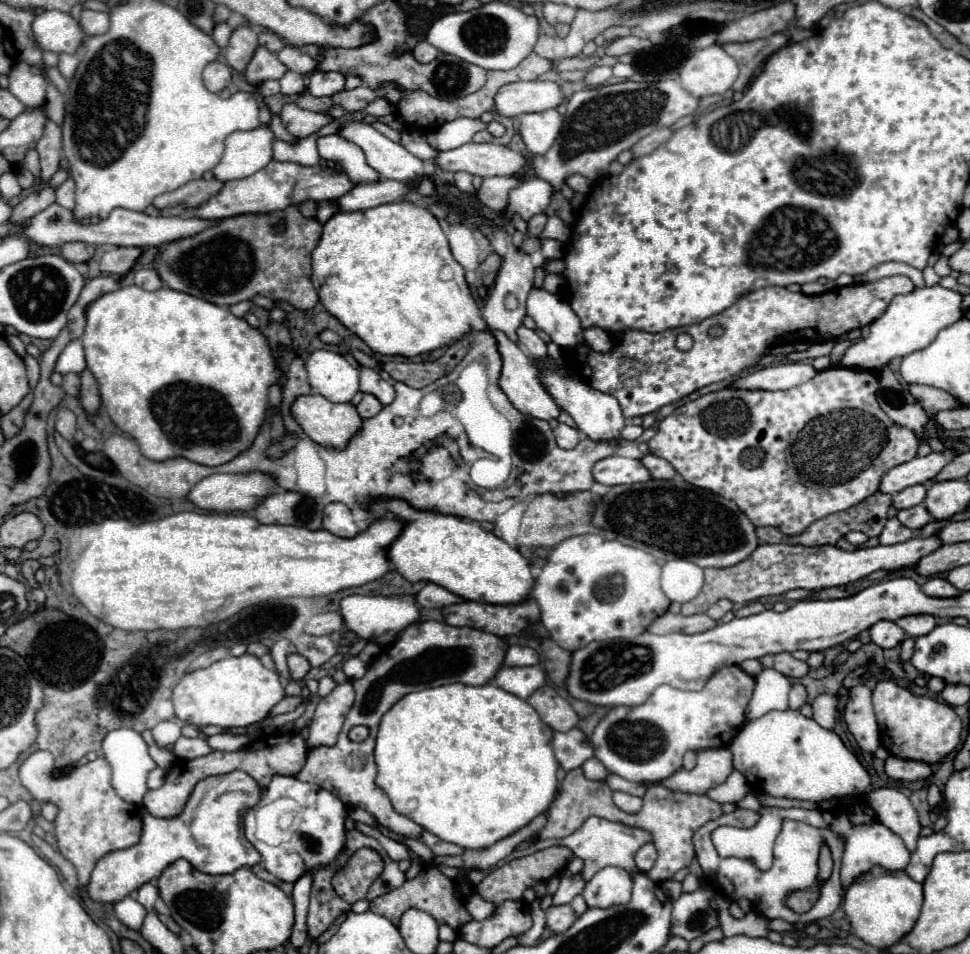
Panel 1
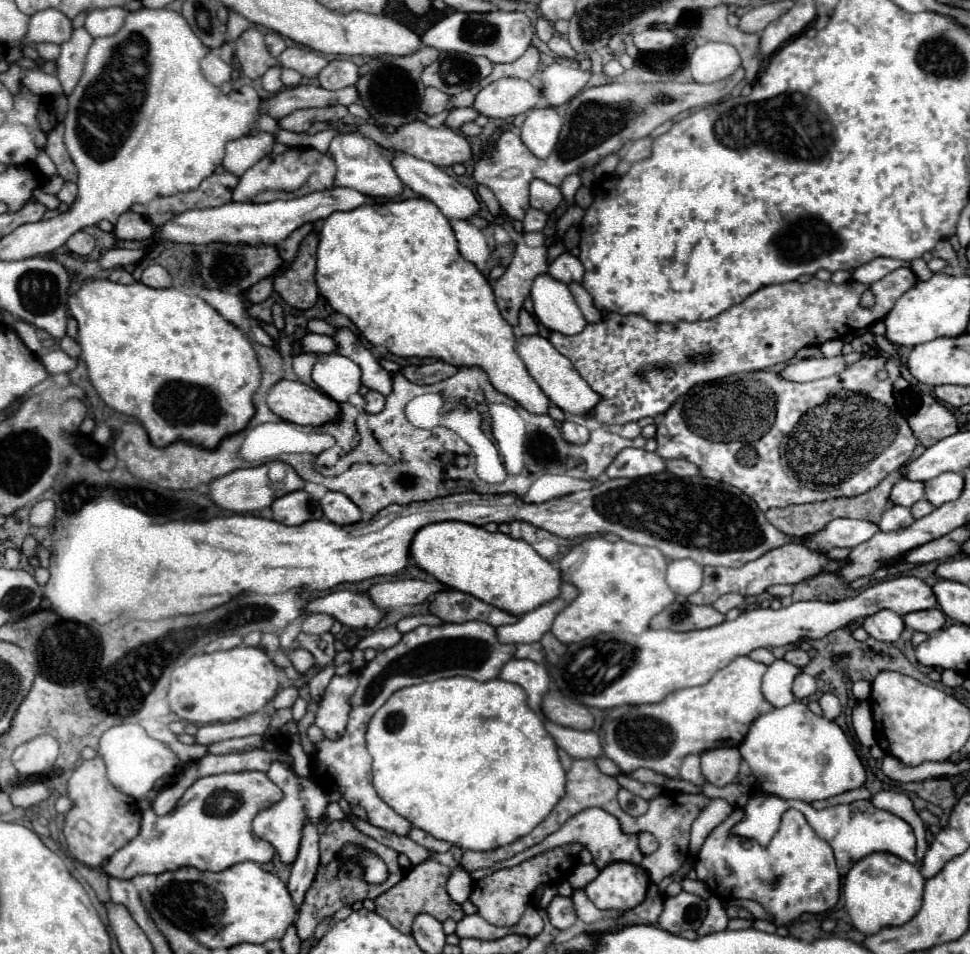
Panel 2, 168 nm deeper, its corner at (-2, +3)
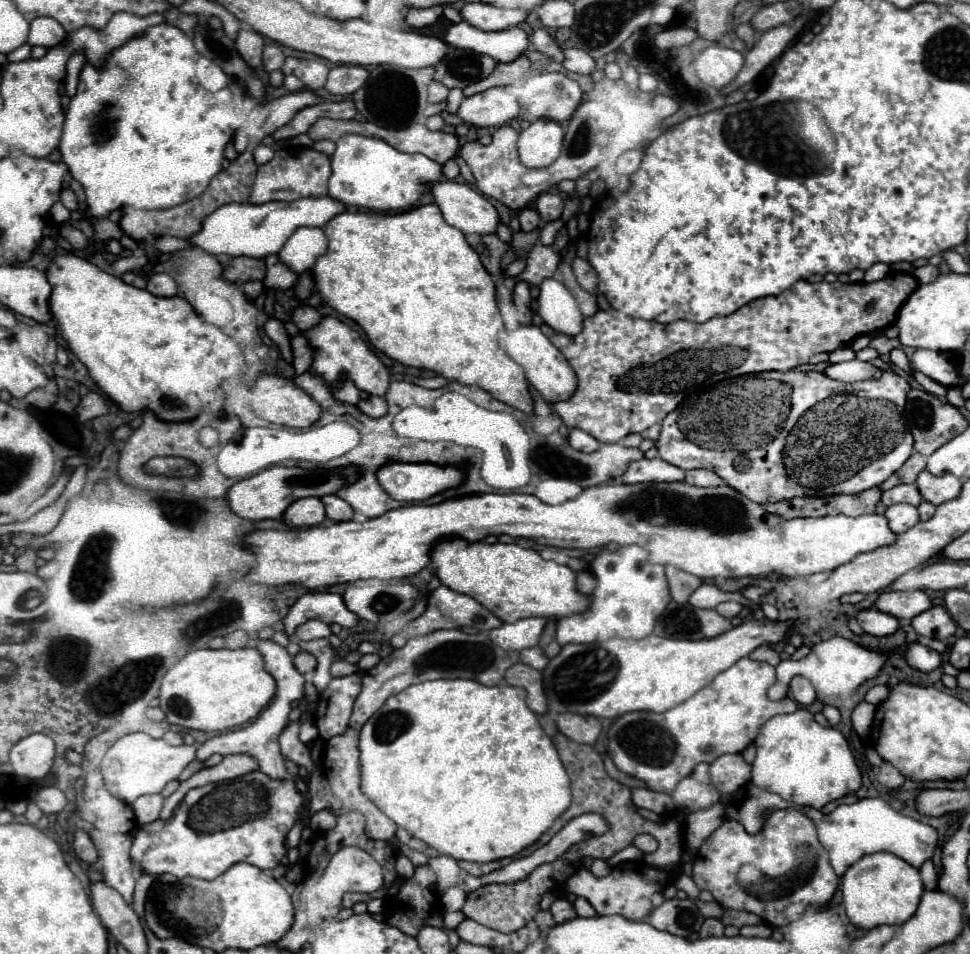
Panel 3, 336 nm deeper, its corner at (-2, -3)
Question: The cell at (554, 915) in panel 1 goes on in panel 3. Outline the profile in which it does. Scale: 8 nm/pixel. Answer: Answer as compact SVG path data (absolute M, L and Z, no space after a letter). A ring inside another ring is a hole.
M556 900L556 902L550 906L550 912L552 912L556 924L564 924L564 922L576 918L574 906L572 906L568 900Z

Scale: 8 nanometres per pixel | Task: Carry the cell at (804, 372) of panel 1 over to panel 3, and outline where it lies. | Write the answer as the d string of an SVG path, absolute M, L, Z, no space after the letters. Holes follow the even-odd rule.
M850 360L850 362L840 362L840 364L828 364L822 370L822 374L826 374L832 380L840 380L840 382L858 382L858 380L880 378L882 370L872 366L870 362Z

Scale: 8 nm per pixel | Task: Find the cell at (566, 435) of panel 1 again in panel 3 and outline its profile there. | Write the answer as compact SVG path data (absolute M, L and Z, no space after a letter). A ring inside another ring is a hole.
M572 428L572 430L570 430L568 444L570 444L574 450L580 450L580 452L594 452L594 450L600 446L600 442L598 442L594 436L590 436L588 432L584 432L584 430L580 430L580 428Z

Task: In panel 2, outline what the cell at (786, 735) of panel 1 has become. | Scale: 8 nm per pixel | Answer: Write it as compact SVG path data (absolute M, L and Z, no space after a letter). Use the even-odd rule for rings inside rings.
M800 700L756 718L754 726L750 726L750 734L746 734L746 744L742 740L738 750L750 764L760 790L780 798L804 802L826 800L860 788L866 780L864 766L842 728L824 716L812 714Z

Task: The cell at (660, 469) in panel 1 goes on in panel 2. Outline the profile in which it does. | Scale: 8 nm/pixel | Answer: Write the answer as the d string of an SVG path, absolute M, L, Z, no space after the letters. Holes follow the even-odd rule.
M666 460L666 466L668 466L668 472L680 476L680 478L686 478L686 476L696 476L700 470L696 464L688 462L688 460Z

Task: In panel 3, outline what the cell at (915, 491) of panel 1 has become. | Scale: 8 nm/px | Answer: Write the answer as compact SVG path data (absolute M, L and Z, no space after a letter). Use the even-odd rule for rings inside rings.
M900 484L882 494L882 504L886 504L886 506L892 506L892 504L918 506L920 502L922 502L922 496L920 496L916 484Z

